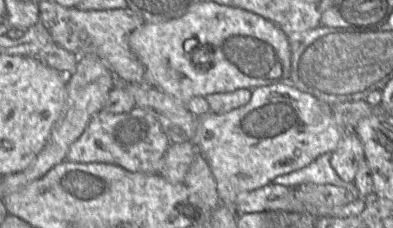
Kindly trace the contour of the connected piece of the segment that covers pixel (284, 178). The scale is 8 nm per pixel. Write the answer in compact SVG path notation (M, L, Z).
M324 153L309 165L288 174L277 176L271 183L287 187L296 187L302 184L331 184L343 187L354 195L354 200L360 197L354 182L343 181L330 164L331 153Z

